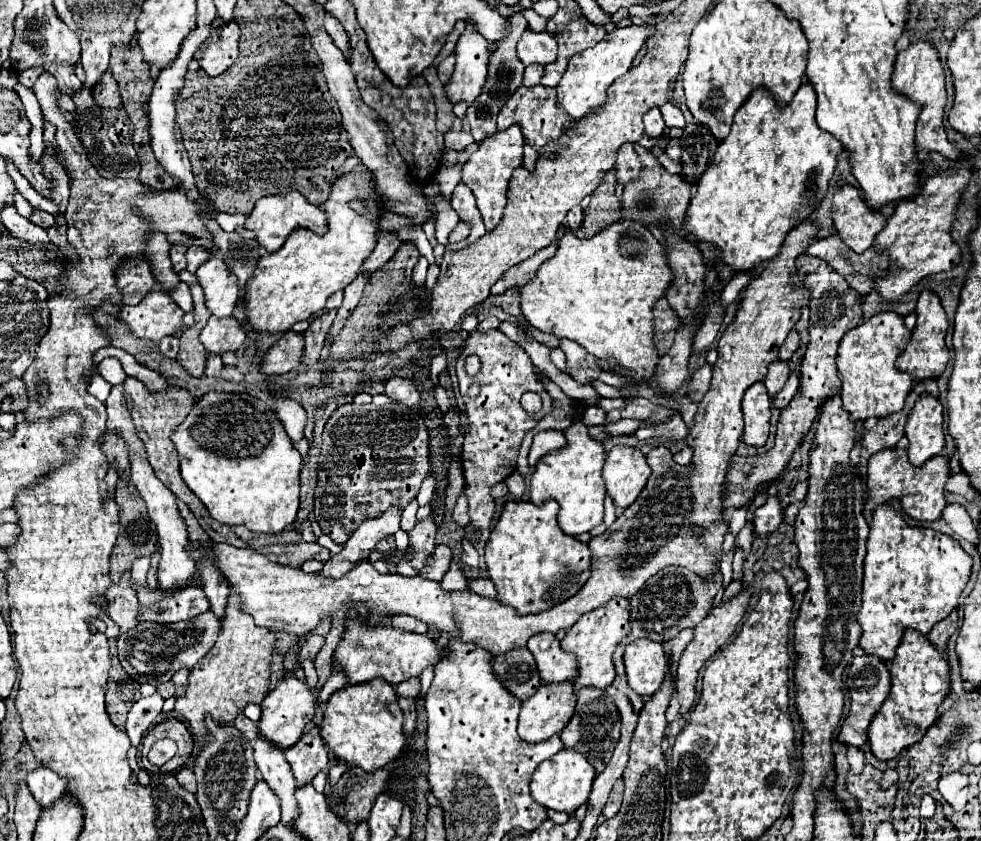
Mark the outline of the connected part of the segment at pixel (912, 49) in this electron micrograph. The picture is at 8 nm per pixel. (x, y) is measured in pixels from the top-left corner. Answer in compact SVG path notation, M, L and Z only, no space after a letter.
M919 40L919 42L911 44L905 52L897 54L895 70L891 76L891 86L895 92L921 104L921 114L917 118L917 138L915 138L917 152L935 150L947 158L959 158L959 154L955 154L955 146L951 146L947 136L945 136L945 128L943 128L943 110L947 104L945 76L943 76L943 66L939 62L939 56L929 42Z

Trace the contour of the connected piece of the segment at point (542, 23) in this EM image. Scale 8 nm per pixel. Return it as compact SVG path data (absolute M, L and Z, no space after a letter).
M525 9L522 12L528 22L528 27L535 32L545 32L547 19L539 16L533 9Z

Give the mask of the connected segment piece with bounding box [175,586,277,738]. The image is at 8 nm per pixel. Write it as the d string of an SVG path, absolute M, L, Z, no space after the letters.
M235 586L229 588L225 616L221 618L219 640L213 650L193 666L189 674L189 688L183 696L177 696L175 712L179 712L185 722L189 722L191 732L197 738L205 736L203 718L211 714L215 722L233 722L243 708L253 702L261 704L271 684L271 662L275 650L275 632L265 626L257 626L249 614L241 610L241 598Z

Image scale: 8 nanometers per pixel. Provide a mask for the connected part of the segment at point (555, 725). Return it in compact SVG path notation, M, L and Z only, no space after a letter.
M569 682L559 684L543 684L537 688L537 692L521 702L519 712L519 736L527 742L543 742L563 730L563 726L569 722L571 712L575 710L575 694L571 690Z

